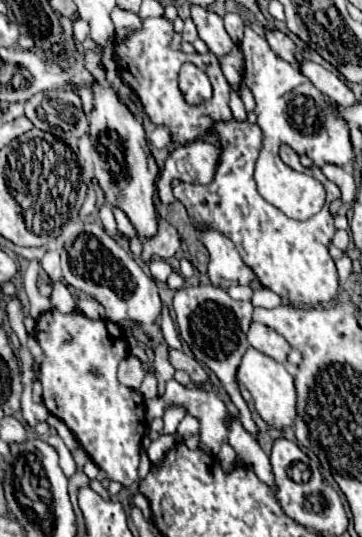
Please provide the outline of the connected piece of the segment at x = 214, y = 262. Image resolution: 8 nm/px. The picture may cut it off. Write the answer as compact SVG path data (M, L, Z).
M202 231L200 241L210 253L208 277L212 285L228 289L230 285L250 285L252 289L262 289L260 279L248 265L244 265L240 253L232 245L232 241L216 231Z

